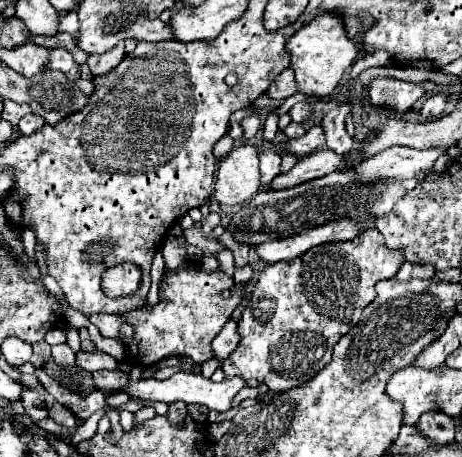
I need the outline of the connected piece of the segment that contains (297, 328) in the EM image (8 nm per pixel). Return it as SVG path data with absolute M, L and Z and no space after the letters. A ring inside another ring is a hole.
M366 229L352 243L324 243L308 249L304 255L292 261L268 265L254 287L242 319L238 321L238 331L242 339L236 351L224 361L222 371L228 379L256 379L268 385L270 391L288 391L310 381L326 363L330 363L336 341L360 321L362 309L376 297L374 285L382 279L392 279L404 261L406 259L400 249L392 251L384 245L384 237L380 235L380 231Z

